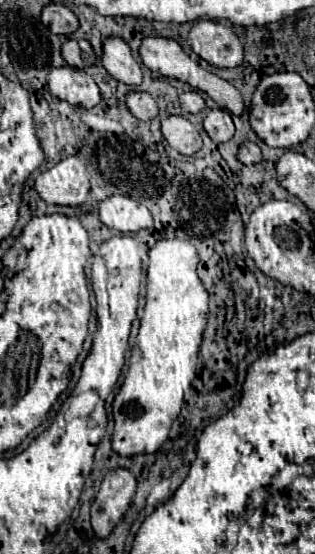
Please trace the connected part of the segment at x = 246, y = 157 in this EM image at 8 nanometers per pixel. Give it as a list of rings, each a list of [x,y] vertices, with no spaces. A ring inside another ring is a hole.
[[[245,141],[245,143],[241,143],[237,157],[239,157],[241,163],[253,165],[253,163],[259,163],[259,161],[261,161],[261,149],[259,149],[255,143]]]

